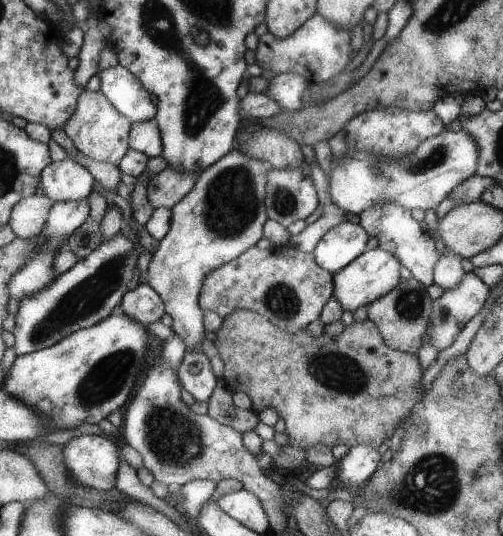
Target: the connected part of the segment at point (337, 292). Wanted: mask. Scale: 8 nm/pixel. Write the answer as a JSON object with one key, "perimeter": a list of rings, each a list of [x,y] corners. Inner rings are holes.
{"perimeter":[[[376,247],[372,250],[364,250],[332,274],[331,298],[337,301],[343,313],[354,312],[362,305],[367,306],[370,302],[374,302],[375,299],[387,294],[388,290],[391,290],[399,282],[400,266],[399,260],[383,248]]]}

